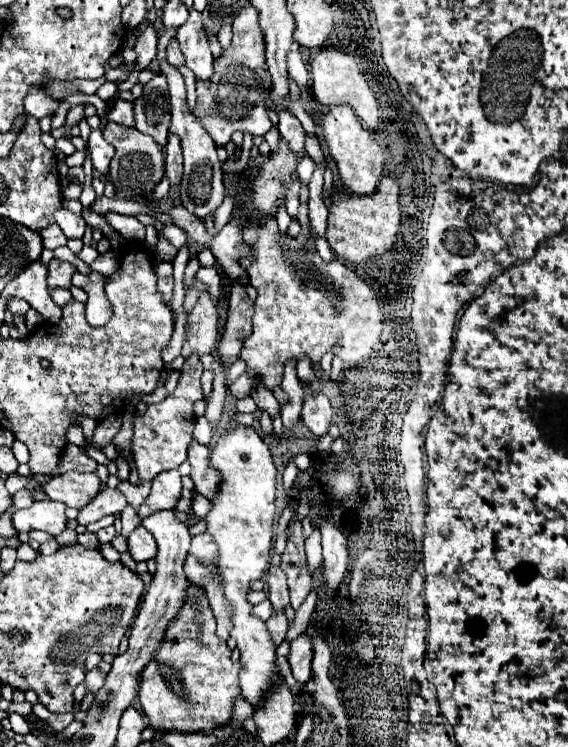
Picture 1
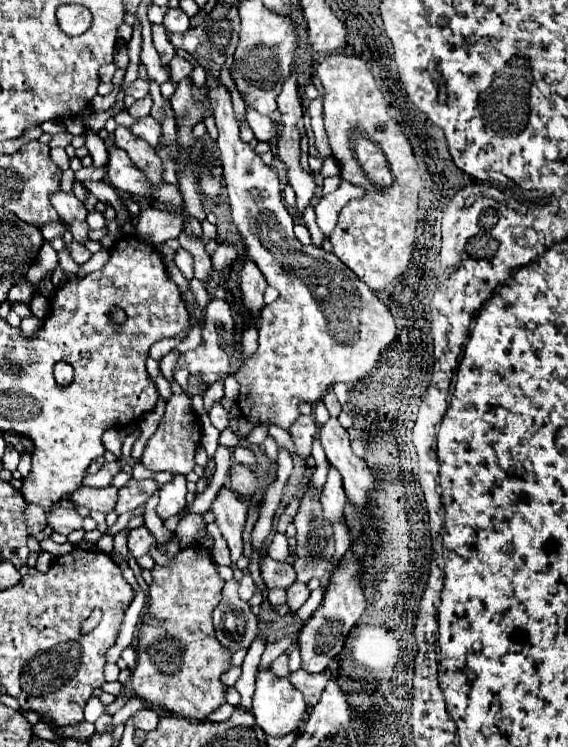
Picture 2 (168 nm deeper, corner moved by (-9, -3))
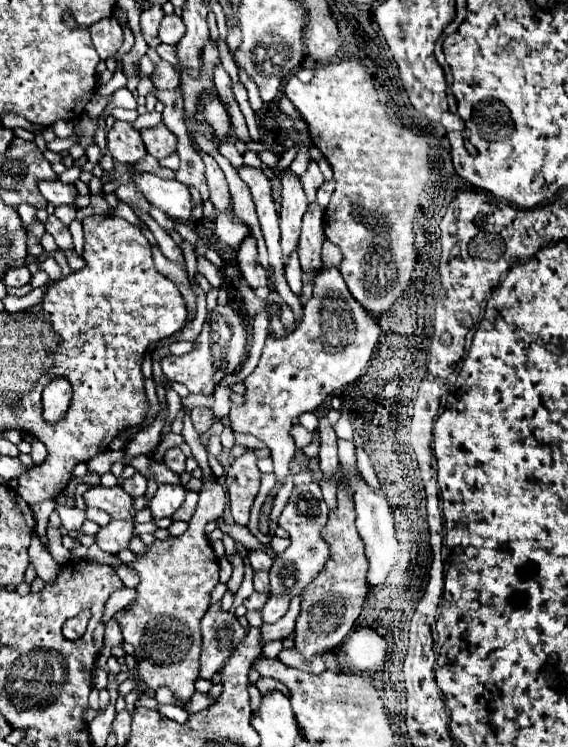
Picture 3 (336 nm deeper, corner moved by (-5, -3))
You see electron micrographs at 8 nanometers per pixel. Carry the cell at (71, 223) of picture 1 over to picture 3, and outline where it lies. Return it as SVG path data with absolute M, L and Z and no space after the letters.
M60 179L54 181L42 181L40 183L40 193L44 195L44 199L56 207L60 205L72 205L78 191L72 183L62 183Z

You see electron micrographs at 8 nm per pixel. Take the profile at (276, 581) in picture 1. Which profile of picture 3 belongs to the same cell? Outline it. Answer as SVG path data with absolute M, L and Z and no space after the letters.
M250 549L250 551L246 553L246 557L248 557L248 561L250 561L250 565L252 565L254 571L260 571L260 569L270 571L270 567L272 567L272 557L270 557L266 551Z

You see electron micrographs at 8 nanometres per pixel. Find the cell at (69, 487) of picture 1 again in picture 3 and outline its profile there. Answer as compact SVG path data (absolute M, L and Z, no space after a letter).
M96 485L84 493L84 503L90 507L98 507L112 515L112 519L134 519L134 499L126 495L122 487L102 487Z

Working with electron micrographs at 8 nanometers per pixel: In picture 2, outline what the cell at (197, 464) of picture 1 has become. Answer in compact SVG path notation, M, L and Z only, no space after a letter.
M222 485L216 499L212 501L210 511L216 515L216 525L230 547L232 561L236 563L242 557L242 529L248 515L248 503L240 501L230 487Z

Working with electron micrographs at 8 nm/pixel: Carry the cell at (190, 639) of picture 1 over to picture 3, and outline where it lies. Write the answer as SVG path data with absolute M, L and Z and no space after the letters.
M186 413L182 421L182 437L204 471L198 507L186 533L180 537L168 537L166 541L154 541L148 545L146 553L138 553L136 561L128 563L128 567L138 573L140 583L136 585L136 599L118 611L114 619L122 629L124 641L132 643L136 649L140 683L150 691L166 685L180 701L190 701L190 697L196 693L194 681L198 679L200 669L200 619L208 611L210 591L218 583L218 559L210 547L204 525L222 515L226 507L226 491L220 483L214 483L206 449L200 445L200 435L192 425L190 415Z

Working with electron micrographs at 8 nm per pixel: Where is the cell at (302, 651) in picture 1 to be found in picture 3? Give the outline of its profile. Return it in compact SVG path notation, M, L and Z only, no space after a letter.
M338 485L338 507L328 513L328 521L322 529L322 539L328 543L330 557L322 571L314 577L310 587L302 591L302 605L300 615L296 619L296 649L306 657L312 659L314 655L322 655L334 649L354 627L366 593L366 555L362 537L354 525L354 501L346 485Z

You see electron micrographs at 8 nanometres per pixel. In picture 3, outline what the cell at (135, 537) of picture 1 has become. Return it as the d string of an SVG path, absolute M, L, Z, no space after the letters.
M110 521L108 525L100 527L100 531L94 535L96 545L106 553L118 553L128 547L132 539L132 527L134 521Z

